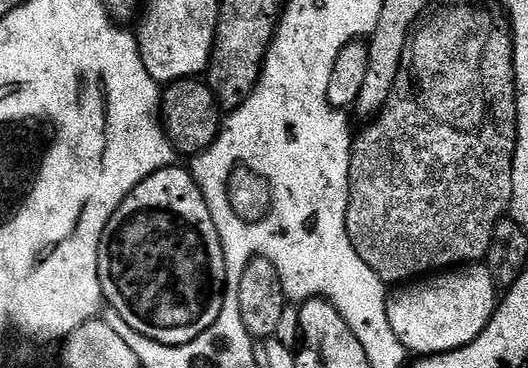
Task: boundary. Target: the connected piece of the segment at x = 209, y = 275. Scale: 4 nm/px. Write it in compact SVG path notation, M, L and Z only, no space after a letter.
M173 164L154 172L138 184L122 200L112 219L106 224L100 241L98 272L104 301L116 309L116 314L136 334L175 348L193 342L214 320L224 307L224 253L210 216L210 208L187 169L179 170Z

